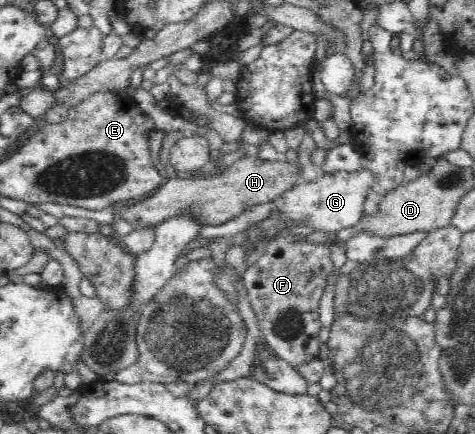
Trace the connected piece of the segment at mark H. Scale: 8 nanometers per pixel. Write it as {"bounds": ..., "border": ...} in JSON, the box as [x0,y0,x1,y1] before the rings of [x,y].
{"bounds":[114,156,302,229],"border":[[[292,156],[278,157],[276,161],[259,159],[259,157],[241,157],[226,170],[210,179],[166,178],[156,190],[145,198],[124,202],[114,207],[115,214],[121,215],[132,225],[133,229],[149,228],[161,224],[168,218],[181,213],[193,213],[195,219],[206,225],[220,225],[233,220],[243,210],[265,202],[277,200],[289,188],[301,181],[302,168]]]}

